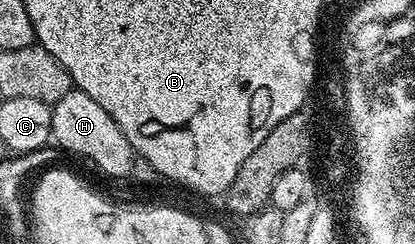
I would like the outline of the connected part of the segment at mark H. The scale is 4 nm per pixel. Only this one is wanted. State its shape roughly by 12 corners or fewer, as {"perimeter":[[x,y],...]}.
{"perimeter":[[84,91],[51,107],[51,138],[113,178],[136,152]]}

